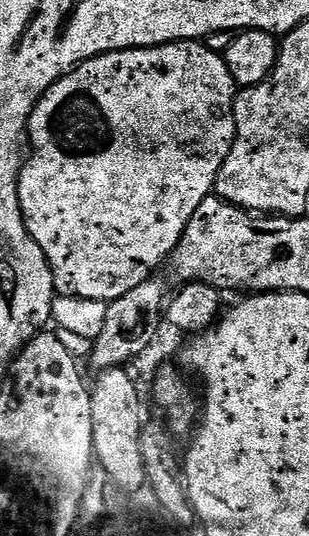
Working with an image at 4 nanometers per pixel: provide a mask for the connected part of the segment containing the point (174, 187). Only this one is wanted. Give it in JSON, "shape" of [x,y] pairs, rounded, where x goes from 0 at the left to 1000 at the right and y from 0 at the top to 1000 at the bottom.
{"shape":[[[657,76],[544,78],[534,86],[472,86],[460,93],[372,93],[324,101],[236,127],[223,138],[181,151],[123,187],[91,226],[84,265],[104,271],[104,289],[65,312],[58,373],[71,403],[97,440],[136,463],[168,509],[178,547],[320,563],[366,563],[421,537],[447,537],[476,519],[495,517],[518,494],[540,491],[570,468],[576,448],[608,412],[628,403],[628,388],[689,360],[699,330],[744,291],[744,276],[764,267],[764,177],[770,162],[744,142],[722,106],[660,86]]]}

